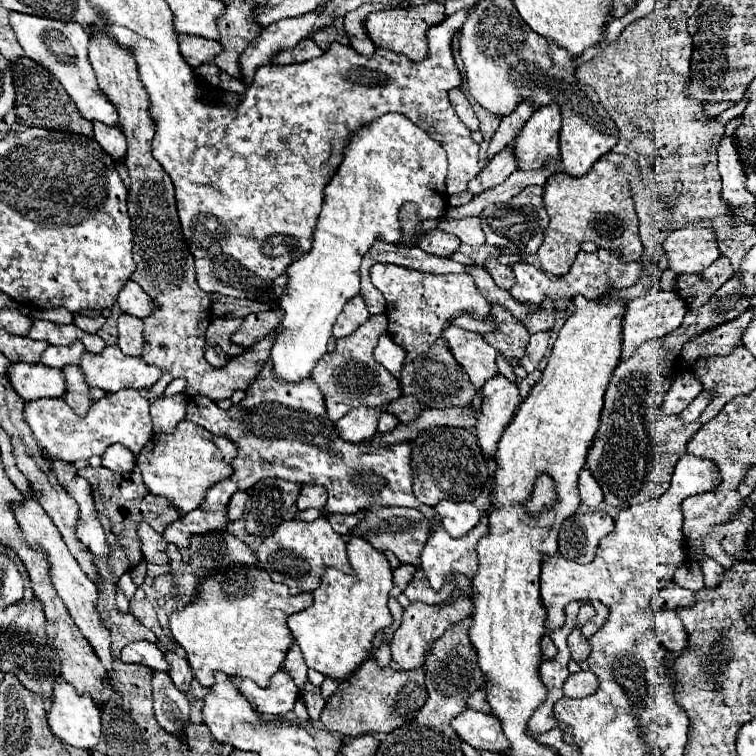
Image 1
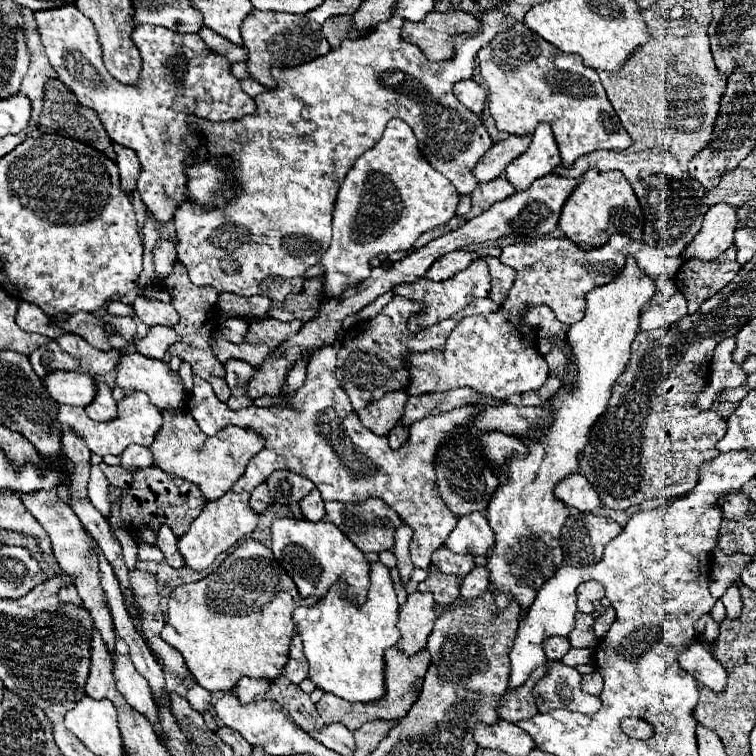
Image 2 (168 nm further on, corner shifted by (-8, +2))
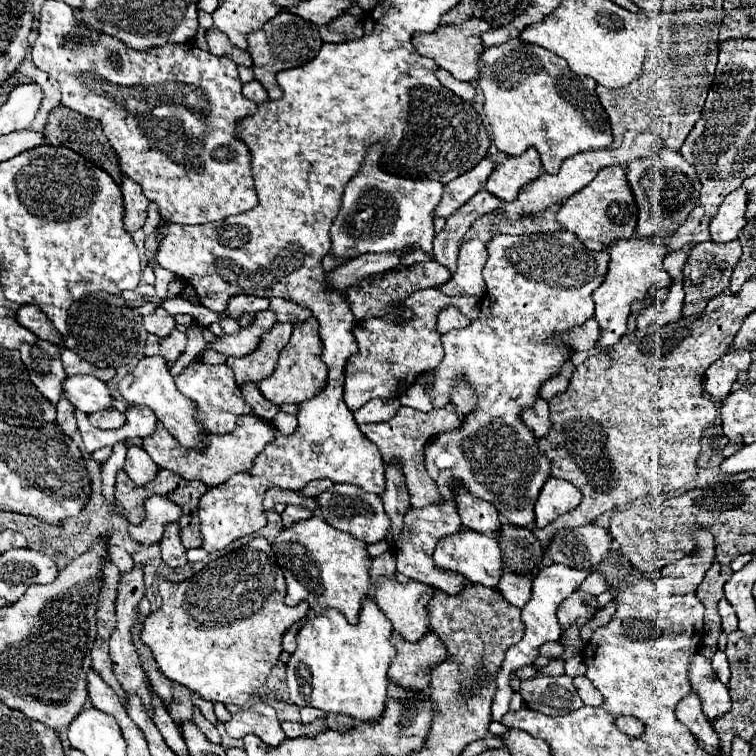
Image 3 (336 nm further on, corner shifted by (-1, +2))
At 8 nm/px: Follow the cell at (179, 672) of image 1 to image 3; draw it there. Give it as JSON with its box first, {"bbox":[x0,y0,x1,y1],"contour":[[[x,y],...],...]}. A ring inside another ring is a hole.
{"bbox":[192,707,220,743],"contour":[[[194,707],[194,717],[192,717],[192,721],[198,725],[198,729],[200,729],[212,743],[220,743],[220,733],[218,733],[218,729],[202,715],[202,711],[200,711],[198,707]]]}

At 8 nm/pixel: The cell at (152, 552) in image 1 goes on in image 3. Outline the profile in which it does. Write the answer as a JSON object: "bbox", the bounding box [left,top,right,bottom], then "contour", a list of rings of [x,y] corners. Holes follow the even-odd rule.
{"bbox":[160,523,186,567],"contour":[[[168,523],[164,527],[164,537],[160,541],[160,549],[162,549],[162,559],[168,567],[182,567],[186,565],[186,549],[180,543],[180,535],[178,535],[178,525],[176,523]]]}

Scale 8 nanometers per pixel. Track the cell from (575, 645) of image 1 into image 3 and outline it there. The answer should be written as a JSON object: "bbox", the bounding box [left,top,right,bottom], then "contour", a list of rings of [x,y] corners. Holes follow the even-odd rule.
{"bbox":[558,591,596,633],"contour":[[[574,591],[558,609],[558,621],[562,627],[562,633],[566,633],[578,619],[584,617],[592,617],[596,613],[596,599],[588,597],[588,595],[580,595],[578,591]]]}

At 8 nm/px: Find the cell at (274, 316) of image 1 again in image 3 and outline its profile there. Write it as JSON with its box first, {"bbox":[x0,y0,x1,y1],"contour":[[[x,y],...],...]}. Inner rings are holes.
{"bbox":[200,323,294,383],"contour":[[[276,323],[272,327],[272,331],[264,333],[264,339],[260,339],[260,343],[252,355],[244,355],[240,359],[224,359],[224,355],[216,355],[214,351],[208,351],[208,347],[214,343],[216,337],[210,333],[208,327],[204,327],[206,347],[200,353],[200,361],[228,365],[236,375],[236,383],[246,383],[246,381],[258,383],[276,369],[278,355],[288,345],[292,329],[294,329],[294,325],[290,325],[290,323]]]}

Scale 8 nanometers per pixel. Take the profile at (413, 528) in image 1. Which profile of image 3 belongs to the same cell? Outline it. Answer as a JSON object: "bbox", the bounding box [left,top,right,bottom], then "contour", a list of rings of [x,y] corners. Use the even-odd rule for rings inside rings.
{"bbox":[316,483,390,545],"contour":[[[348,483],[332,485],[320,497],[316,497],[316,501],[320,505],[320,515],[328,525],[332,525],[334,529],[340,529],[344,533],[350,533],[354,539],[364,541],[366,545],[382,541],[390,529],[390,519],[384,513],[380,495],[364,493],[360,487],[354,487]]]}

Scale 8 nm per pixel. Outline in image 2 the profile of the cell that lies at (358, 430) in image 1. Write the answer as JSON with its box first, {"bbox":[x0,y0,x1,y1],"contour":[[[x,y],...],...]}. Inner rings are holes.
{"bbox":[357,391,409,435],"contour":[[[407,391],[387,393],[383,399],[369,403],[357,415],[369,431],[373,431],[375,435],[387,435],[401,421],[407,399],[409,399]]]}

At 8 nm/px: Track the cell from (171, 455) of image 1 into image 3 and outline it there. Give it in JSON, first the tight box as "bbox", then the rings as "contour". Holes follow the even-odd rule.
{"bbox":[142,415,274,487],"contour":[[[240,415],[234,431],[224,433],[224,435],[208,435],[204,449],[190,449],[190,447],[180,445],[166,431],[166,427],[158,427],[154,435],[150,435],[150,437],[146,437],[142,441],[142,447],[146,449],[146,453],[152,457],[152,461],[158,467],[168,469],[172,473],[178,473],[184,479],[198,479],[206,487],[214,487],[214,485],[220,485],[220,483],[228,481],[232,475],[236,475],[240,471],[248,471],[252,467],[256,455],[262,453],[262,449],[272,439],[274,439],[272,429],[260,417],[256,417],[256,415]]]}

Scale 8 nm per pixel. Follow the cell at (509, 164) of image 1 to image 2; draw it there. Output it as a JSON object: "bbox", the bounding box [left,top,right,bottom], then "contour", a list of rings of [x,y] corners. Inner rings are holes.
{"bbox":[465,177,515,221],"contour":[[[501,177],[489,181],[489,183],[477,185],[475,191],[471,193],[471,203],[473,203],[473,207],[471,207],[471,211],[465,215],[465,219],[469,221],[469,219],[481,215],[481,213],[487,211],[493,203],[497,203],[497,201],[501,201],[501,199],[513,195],[513,193],[515,193],[515,189],[513,189],[505,179],[501,179]]]}

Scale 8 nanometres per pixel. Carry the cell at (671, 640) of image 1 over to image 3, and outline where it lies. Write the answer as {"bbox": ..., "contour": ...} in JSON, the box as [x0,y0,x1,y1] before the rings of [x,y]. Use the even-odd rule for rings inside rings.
{"bbox":[688,653,730,721],"contour":[[[696,653],[690,659],[690,669],[688,669],[688,679],[696,695],[702,699],[702,709],[708,721],[724,715],[730,707],[730,695],[724,683],[720,683],[718,675],[712,675],[712,665],[710,661]]]}

